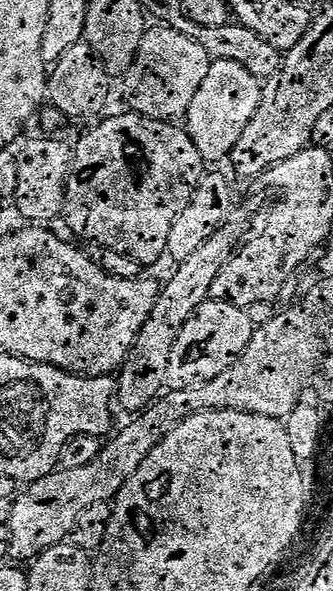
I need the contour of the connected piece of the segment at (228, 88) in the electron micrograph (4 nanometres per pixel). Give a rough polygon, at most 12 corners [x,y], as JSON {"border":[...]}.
{"border":[[210,62],[187,116],[202,159],[228,160],[259,109],[260,78]]}

